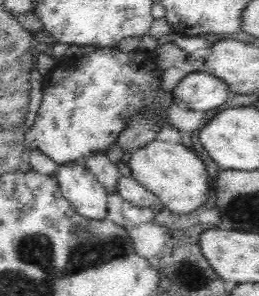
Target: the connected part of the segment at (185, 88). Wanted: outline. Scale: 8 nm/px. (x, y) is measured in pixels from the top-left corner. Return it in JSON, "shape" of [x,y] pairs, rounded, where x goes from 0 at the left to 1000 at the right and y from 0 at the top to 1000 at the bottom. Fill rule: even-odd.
{"shape":[[[799,236],[730,247],[664,304],[680,348],[741,375],[803,375],[873,348],[903,314],[853,264]]]}

